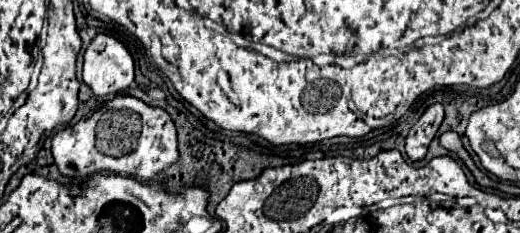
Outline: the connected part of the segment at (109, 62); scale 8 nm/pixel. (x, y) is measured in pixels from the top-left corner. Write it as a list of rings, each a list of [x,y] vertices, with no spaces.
[[[97,34],[83,58],[83,82],[97,96],[127,90],[135,80],[135,62],[131,52],[121,40],[109,34]]]

